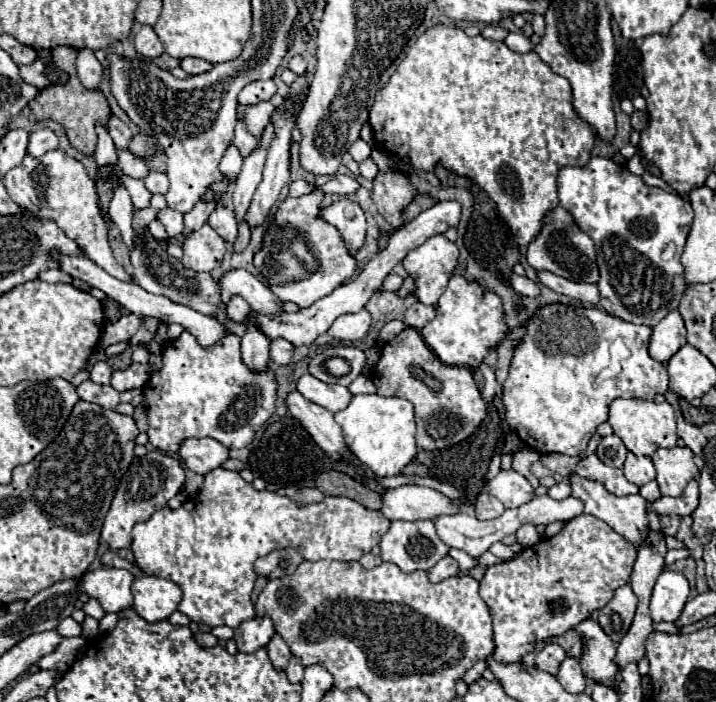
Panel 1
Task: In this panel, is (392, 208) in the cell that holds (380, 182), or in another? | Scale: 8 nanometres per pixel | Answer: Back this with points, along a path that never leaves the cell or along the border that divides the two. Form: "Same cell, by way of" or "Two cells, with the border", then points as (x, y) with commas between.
Same cell, by way of (386, 202)

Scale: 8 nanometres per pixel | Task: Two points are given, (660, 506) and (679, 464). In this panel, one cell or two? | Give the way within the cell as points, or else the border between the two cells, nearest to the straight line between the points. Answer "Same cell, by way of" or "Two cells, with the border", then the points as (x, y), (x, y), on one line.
Two cells, with the border (662, 496), (679, 497), (679, 495), (682, 495), (683, 491), (685, 491), (685, 489), (687, 488), (687, 485), (692, 480), (696, 480)

